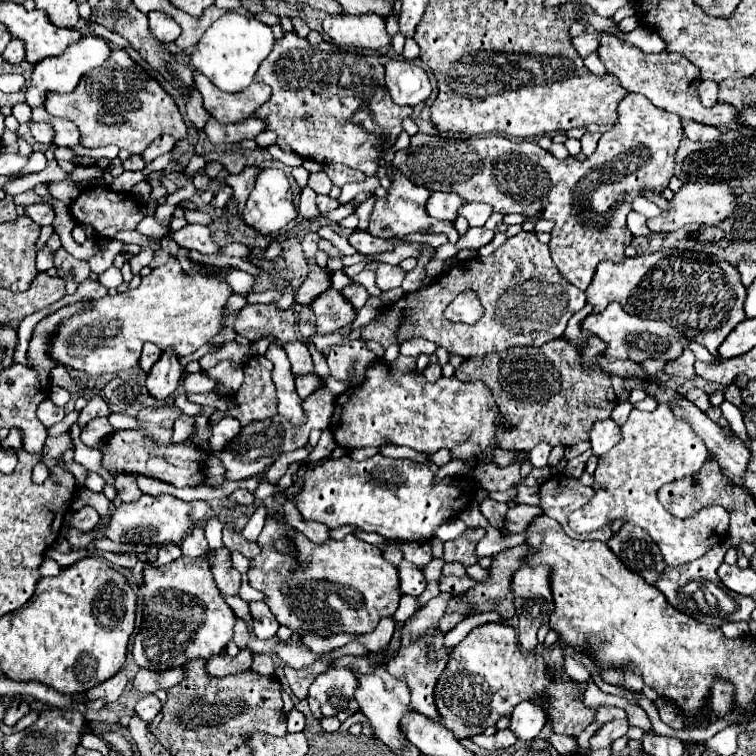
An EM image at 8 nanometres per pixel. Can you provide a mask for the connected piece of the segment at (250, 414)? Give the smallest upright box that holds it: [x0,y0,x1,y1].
[210,356,276,426]

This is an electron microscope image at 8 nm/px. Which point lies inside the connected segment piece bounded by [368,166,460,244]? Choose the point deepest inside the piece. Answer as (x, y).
(402, 211)

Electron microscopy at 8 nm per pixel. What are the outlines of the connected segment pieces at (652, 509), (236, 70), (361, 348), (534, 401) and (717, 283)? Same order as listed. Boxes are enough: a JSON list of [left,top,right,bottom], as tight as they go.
[[570,402,728,568],[190,12,274,92],[326,340,376,384],[456,338,618,452],[586,248,746,354]]

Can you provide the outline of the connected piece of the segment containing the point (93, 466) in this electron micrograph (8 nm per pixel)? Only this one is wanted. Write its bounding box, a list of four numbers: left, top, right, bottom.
[70,423,115,486]

